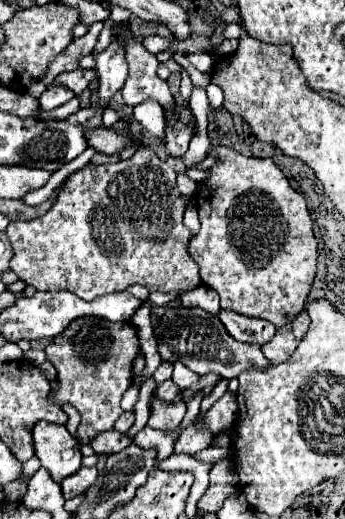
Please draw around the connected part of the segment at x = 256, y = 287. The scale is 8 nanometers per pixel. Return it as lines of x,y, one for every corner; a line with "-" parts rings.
222,144
210,146
208,156
216,158
216,164
208,170
208,180
204,180
204,182
198,184
198,192
194,196
194,202
196,202
196,208
198,208
198,214
200,214
200,230
198,230
198,234
194,234
190,238
190,242
188,242
188,254
192,256
192,260
200,268
202,284
214,288
220,294
220,306
222,308
236,310
236,312
240,312
244,316
254,316
254,318
260,316
260,318
272,322
274,326
282,328
282,326
286,326
304,308
304,302
308,298
310,286
314,282
316,264
318,264
318,240
316,240
314,230
312,230
312,220
310,220
310,212
308,212
306,200
304,200
304,196
300,192
292,190
288,178
282,174
282,170
270,158
254,158
254,156
248,158
248,156
242,156
240,152
236,152
234,148
222,146

